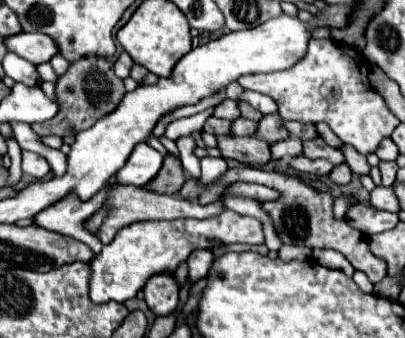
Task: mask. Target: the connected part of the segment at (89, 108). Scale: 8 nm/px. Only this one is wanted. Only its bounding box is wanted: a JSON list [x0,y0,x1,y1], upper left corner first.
[34,55,126,137]

